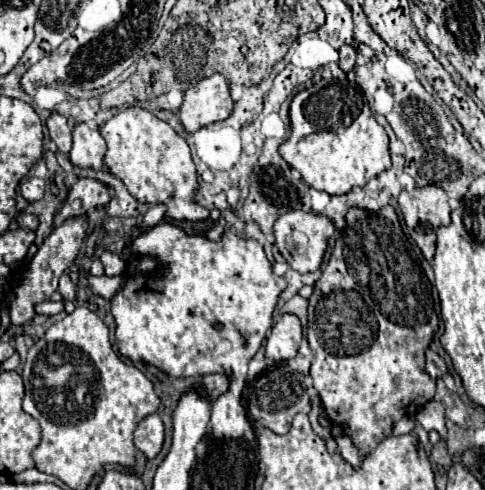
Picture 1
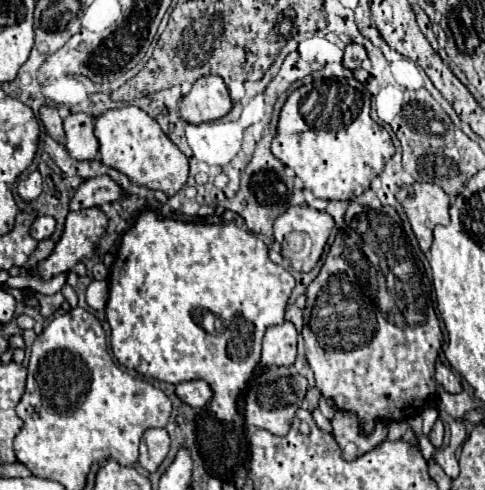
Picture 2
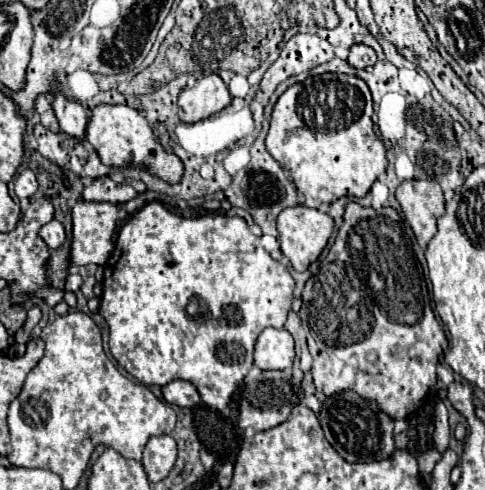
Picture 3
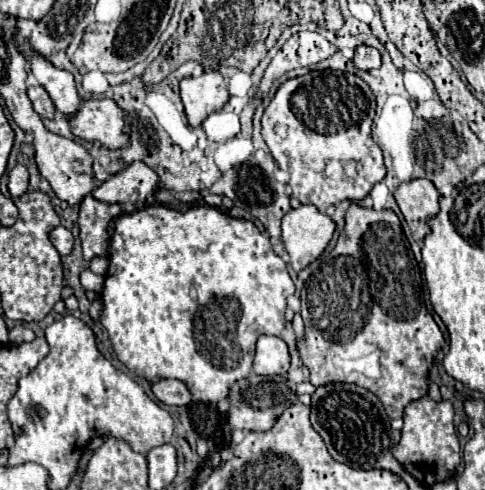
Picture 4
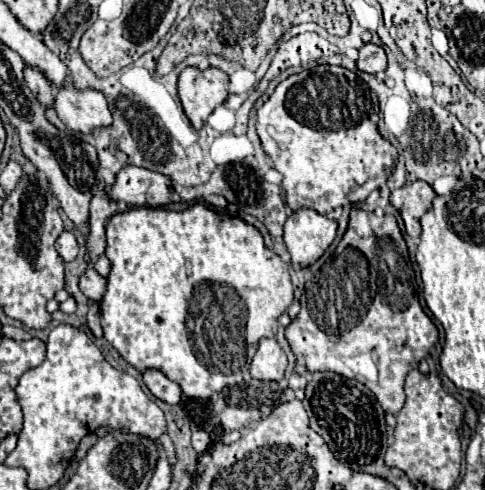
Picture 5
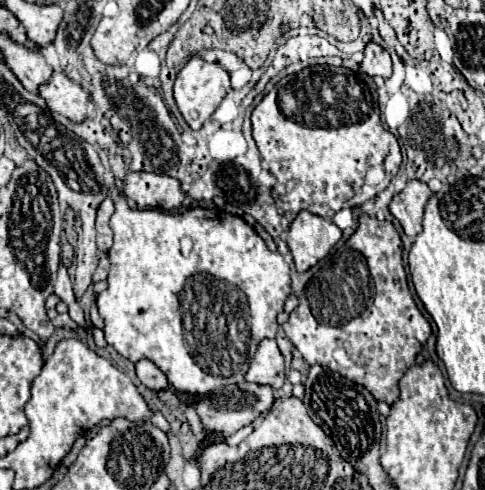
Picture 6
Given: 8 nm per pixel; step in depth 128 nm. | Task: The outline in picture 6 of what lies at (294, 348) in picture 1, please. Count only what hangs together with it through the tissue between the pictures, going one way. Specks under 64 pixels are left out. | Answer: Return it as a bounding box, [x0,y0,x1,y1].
[246,340,286,388]

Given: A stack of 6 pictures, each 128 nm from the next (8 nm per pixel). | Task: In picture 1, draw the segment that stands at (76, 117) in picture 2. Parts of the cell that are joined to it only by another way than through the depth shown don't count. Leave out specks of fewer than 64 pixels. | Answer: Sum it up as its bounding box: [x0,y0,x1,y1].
[70,124,106,170]

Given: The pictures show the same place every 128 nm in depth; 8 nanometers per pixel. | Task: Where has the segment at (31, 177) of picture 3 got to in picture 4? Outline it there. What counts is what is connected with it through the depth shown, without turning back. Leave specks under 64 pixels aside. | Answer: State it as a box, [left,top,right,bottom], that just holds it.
[8,164,28,198]

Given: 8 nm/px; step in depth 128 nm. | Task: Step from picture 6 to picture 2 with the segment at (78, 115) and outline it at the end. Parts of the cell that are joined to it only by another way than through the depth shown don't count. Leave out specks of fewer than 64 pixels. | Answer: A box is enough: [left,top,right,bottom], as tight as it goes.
[94,106,188,196]

